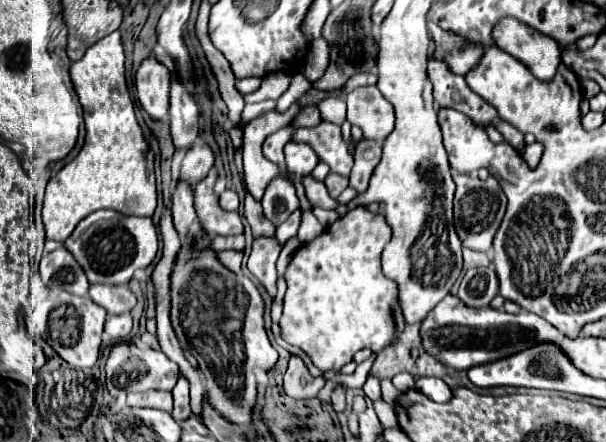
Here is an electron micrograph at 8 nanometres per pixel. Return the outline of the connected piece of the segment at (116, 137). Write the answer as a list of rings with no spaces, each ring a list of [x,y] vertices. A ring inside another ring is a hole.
[[[112,32],[106,38],[98,40],[88,48],[82,60],[72,62],[70,76],[74,90],[84,108],[84,124],[86,124],[86,142],[78,156],[66,164],[54,178],[50,178],[46,186],[46,198],[42,208],[44,228],[48,240],[64,242],[74,230],[74,226],[86,218],[90,212],[100,208],[112,208],[126,216],[152,216],[156,208],[156,178],[154,178],[154,152],[136,120],[134,102],[128,94],[126,76],[124,76],[124,48],[120,40],[120,32]]]

